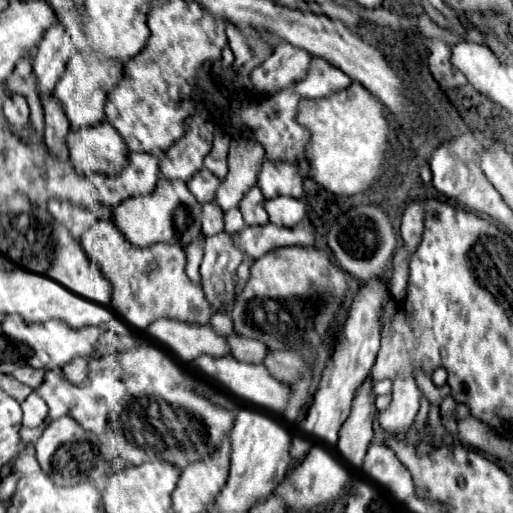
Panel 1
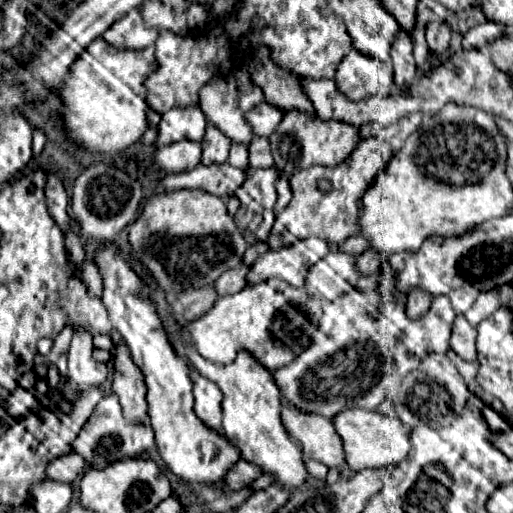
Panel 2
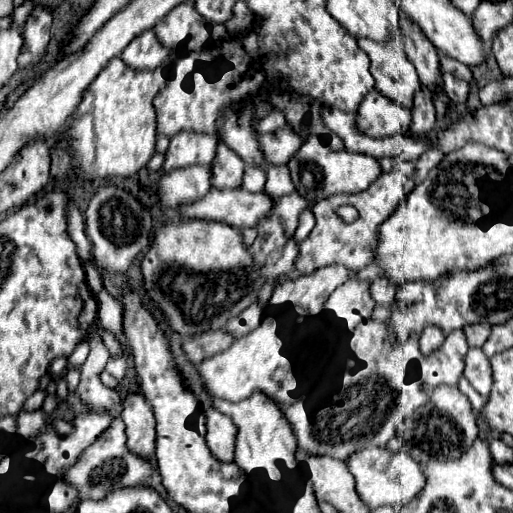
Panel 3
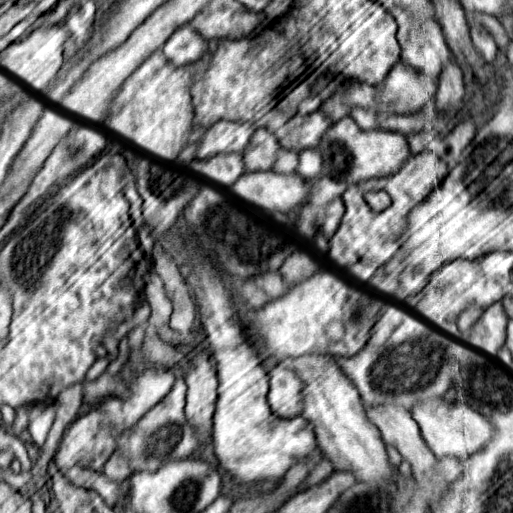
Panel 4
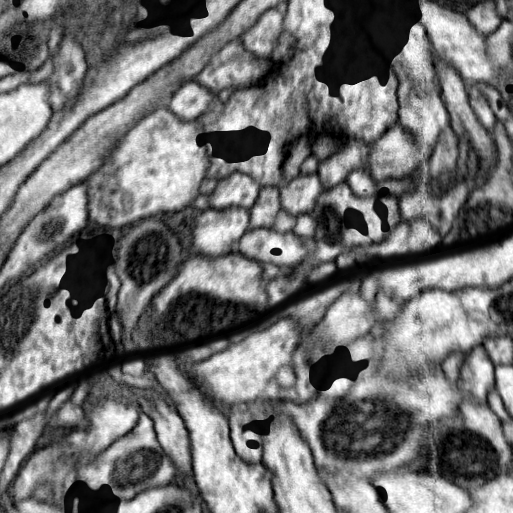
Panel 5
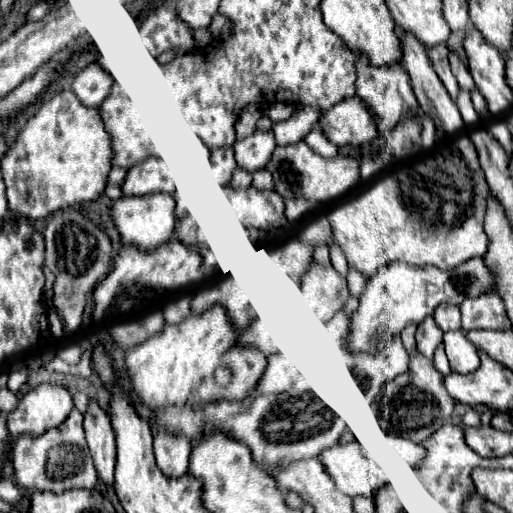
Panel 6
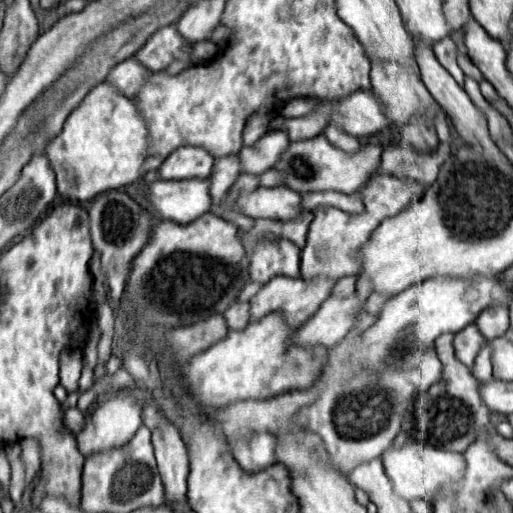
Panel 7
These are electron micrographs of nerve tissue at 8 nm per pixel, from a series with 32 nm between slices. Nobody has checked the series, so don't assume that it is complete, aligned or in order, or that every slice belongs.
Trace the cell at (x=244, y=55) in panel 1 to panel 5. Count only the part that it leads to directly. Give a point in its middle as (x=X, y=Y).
(x=262, y=36)

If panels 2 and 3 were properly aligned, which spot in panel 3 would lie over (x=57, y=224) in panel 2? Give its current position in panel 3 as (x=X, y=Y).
(x=74, y=244)

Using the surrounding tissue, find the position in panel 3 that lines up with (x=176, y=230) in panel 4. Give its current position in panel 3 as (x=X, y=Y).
(x=125, y=280)

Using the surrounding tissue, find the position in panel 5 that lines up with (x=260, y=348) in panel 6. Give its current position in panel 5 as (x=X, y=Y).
(x=321, y=347)

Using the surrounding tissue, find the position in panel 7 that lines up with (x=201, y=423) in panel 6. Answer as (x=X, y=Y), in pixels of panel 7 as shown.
(x=277, y=413)

